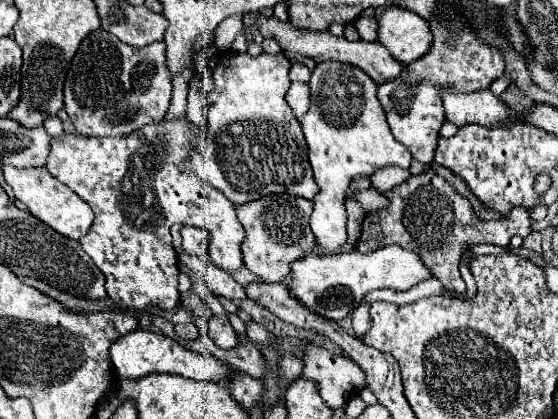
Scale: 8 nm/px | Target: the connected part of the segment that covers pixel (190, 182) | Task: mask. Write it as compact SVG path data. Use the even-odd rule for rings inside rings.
M164 116L162 120L146 124L138 132L132 132L122 138L96 138L82 134L64 134L62 138L50 138L50 154L44 168L56 180L72 188L94 210L94 224L90 232L80 240L80 244L106 276L106 294L122 310L146 310L148 306L170 310L180 304L178 256L170 240L170 226L178 224L178 210L210 210L210 214L204 214L198 224L210 232L212 262L228 272L242 268L240 242L244 240L244 228L242 224L238 224L234 204L208 180L198 180L190 166L190 160L194 158L196 150L200 150L202 140L204 130L196 128L186 116L178 120L168 120Z

